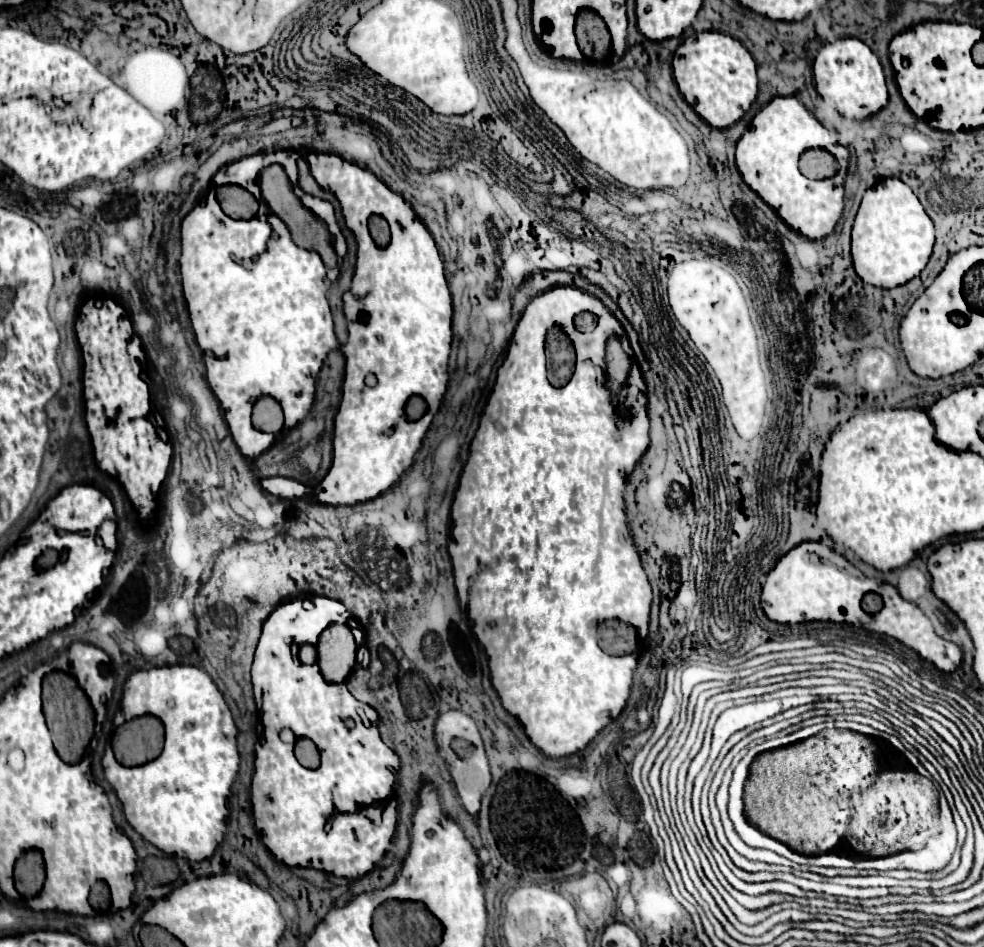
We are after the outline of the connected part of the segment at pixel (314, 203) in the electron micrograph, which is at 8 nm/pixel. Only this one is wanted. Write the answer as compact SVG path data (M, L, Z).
M297 166L297 188L293 188L295 194L300 198L303 205L317 216L317 218L335 218L333 214L333 206L321 198L313 198L307 196L298 184L298 166Z

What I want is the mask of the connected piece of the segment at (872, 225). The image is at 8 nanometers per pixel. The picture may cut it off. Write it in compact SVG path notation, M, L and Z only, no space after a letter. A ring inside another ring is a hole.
M885 178L865 192L851 238L851 256L859 278L879 288L897 288L925 268L935 244L935 228L913 190L899 178Z

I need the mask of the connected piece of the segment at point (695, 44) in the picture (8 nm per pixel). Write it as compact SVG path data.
M699 32L685 38L675 50L673 74L689 106L713 128L733 126L749 110L759 88L757 64L749 50L721 32Z

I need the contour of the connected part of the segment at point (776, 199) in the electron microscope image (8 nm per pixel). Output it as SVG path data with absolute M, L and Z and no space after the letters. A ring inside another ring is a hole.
M777 96L763 106L751 126L737 142L737 168L753 192L757 192L795 232L821 240L833 232L843 212L843 182L847 172L849 152L839 144L837 132L825 128L797 96ZM807 148L827 148L841 164L839 172L829 180L809 180L799 168L797 160Z

